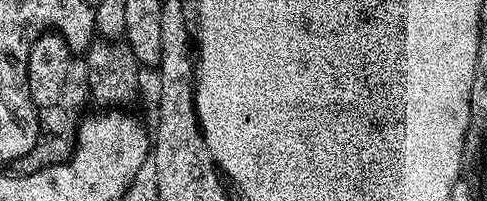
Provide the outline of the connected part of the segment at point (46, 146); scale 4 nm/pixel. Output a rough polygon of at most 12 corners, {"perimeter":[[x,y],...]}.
{"perimeter":[[60,34],[27,53],[39,117],[32,174],[70,158],[91,98],[86,61]]}

